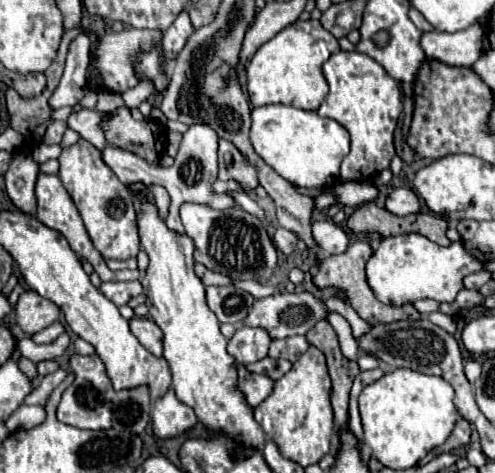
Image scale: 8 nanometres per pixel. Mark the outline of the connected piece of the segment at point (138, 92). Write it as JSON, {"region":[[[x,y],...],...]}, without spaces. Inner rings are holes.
{"region":[[[141,81],[137,87],[129,89],[129,91],[123,95],[123,99],[125,99],[127,107],[131,109],[131,107],[139,107],[139,103],[147,101],[147,99],[151,97],[151,93],[153,93],[153,89],[151,89],[151,81]]]}

